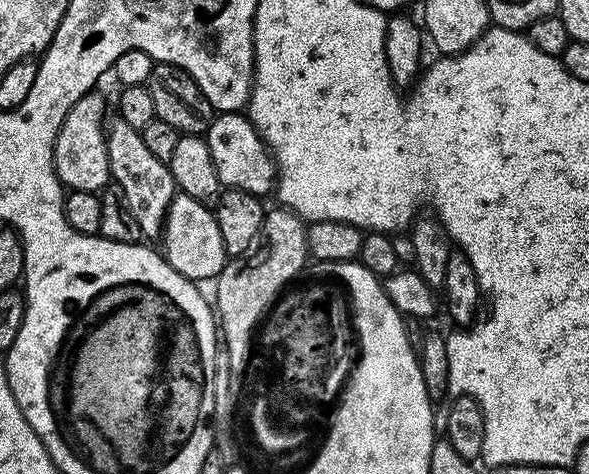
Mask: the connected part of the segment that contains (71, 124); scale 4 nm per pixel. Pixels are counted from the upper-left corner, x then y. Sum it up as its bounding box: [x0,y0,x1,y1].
[54,93,111,193]

